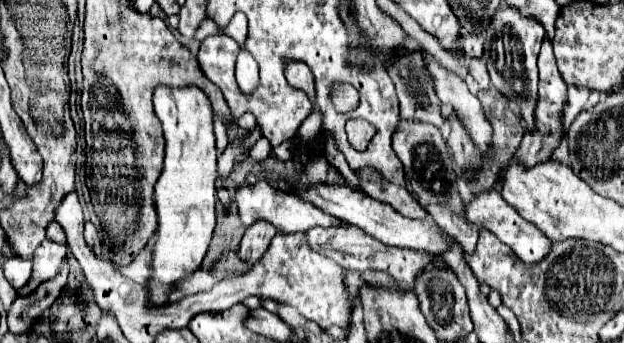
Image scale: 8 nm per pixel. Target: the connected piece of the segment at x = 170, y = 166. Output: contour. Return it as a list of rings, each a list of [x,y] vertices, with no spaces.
[[[159,85],[154,93],[154,111],[162,123],[164,139],[166,139],[166,157],[164,169],[154,189],[154,201],[158,211],[158,241],[152,251],[152,277],[150,277],[150,299],[154,305],[164,305],[168,301],[168,293],[174,285],[184,277],[190,275],[194,269],[200,267],[212,231],[216,223],[216,137],[214,137],[214,121],[212,121],[212,103],[210,97],[196,85],[188,87],[166,87]]]

